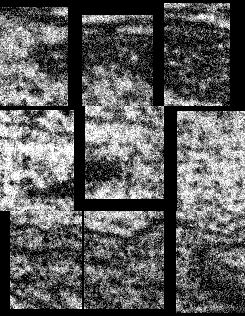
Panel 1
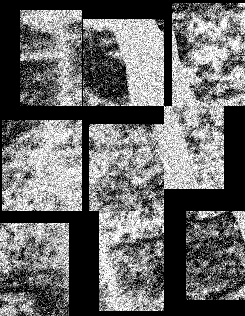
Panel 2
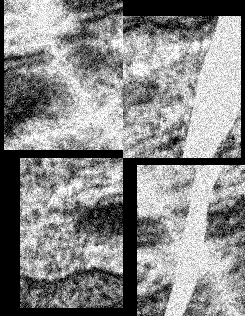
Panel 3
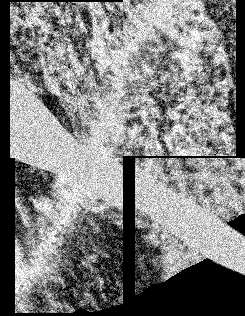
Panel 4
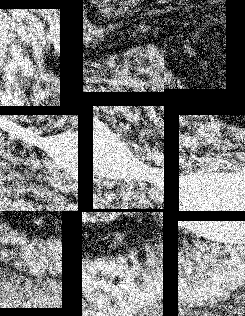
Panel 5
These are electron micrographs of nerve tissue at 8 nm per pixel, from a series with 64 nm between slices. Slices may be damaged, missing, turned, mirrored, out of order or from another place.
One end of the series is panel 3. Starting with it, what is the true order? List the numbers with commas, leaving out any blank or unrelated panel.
3, 5, 1, 2, 4

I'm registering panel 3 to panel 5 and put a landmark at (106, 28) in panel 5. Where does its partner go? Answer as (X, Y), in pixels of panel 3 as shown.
(105, 39)

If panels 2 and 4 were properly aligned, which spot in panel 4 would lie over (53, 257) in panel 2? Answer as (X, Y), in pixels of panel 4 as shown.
(221, 121)

